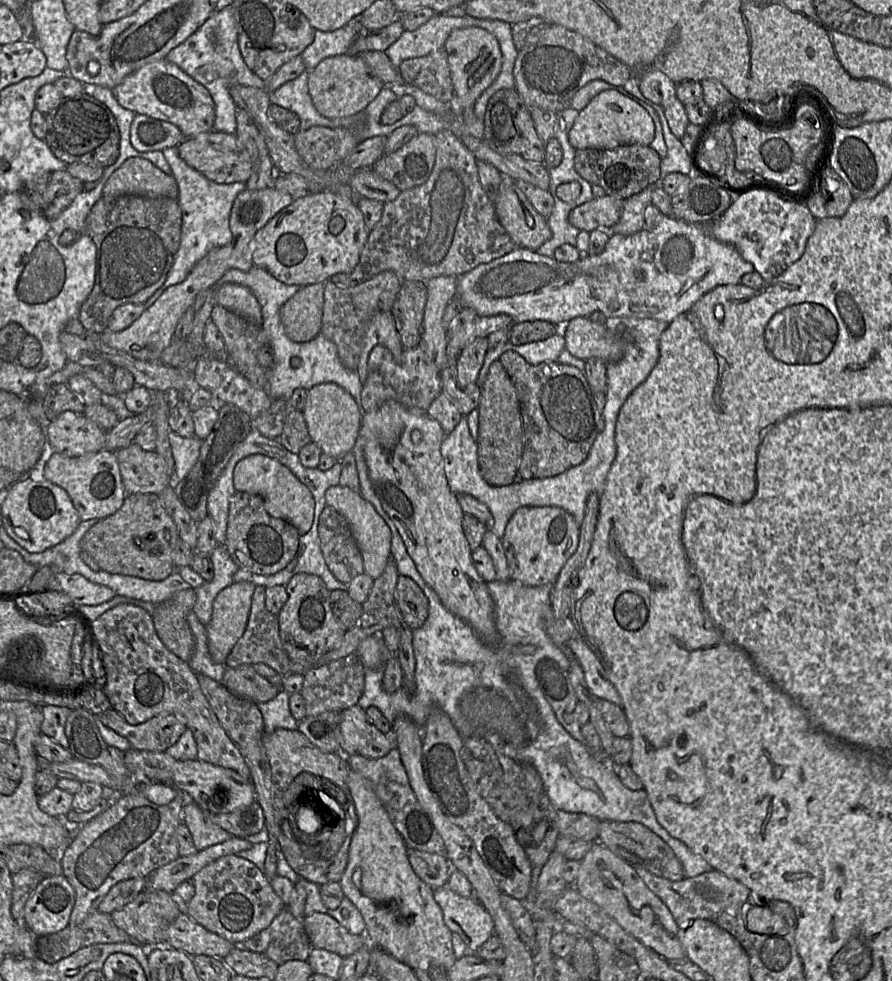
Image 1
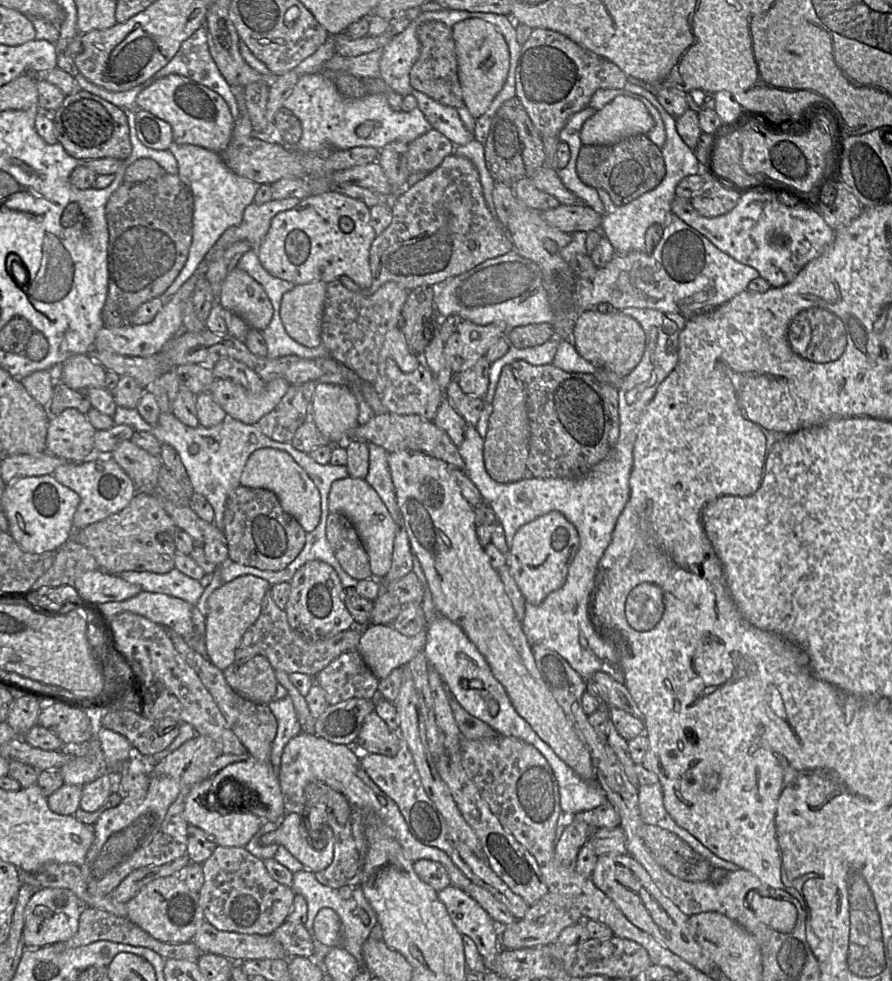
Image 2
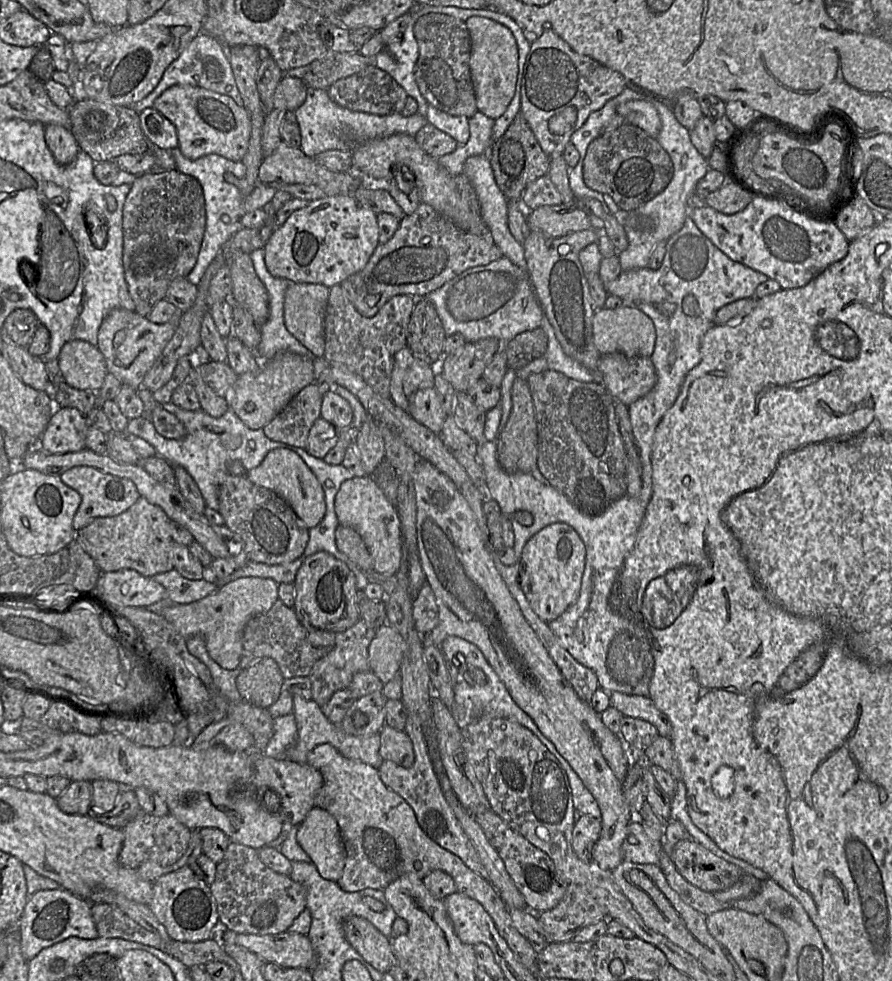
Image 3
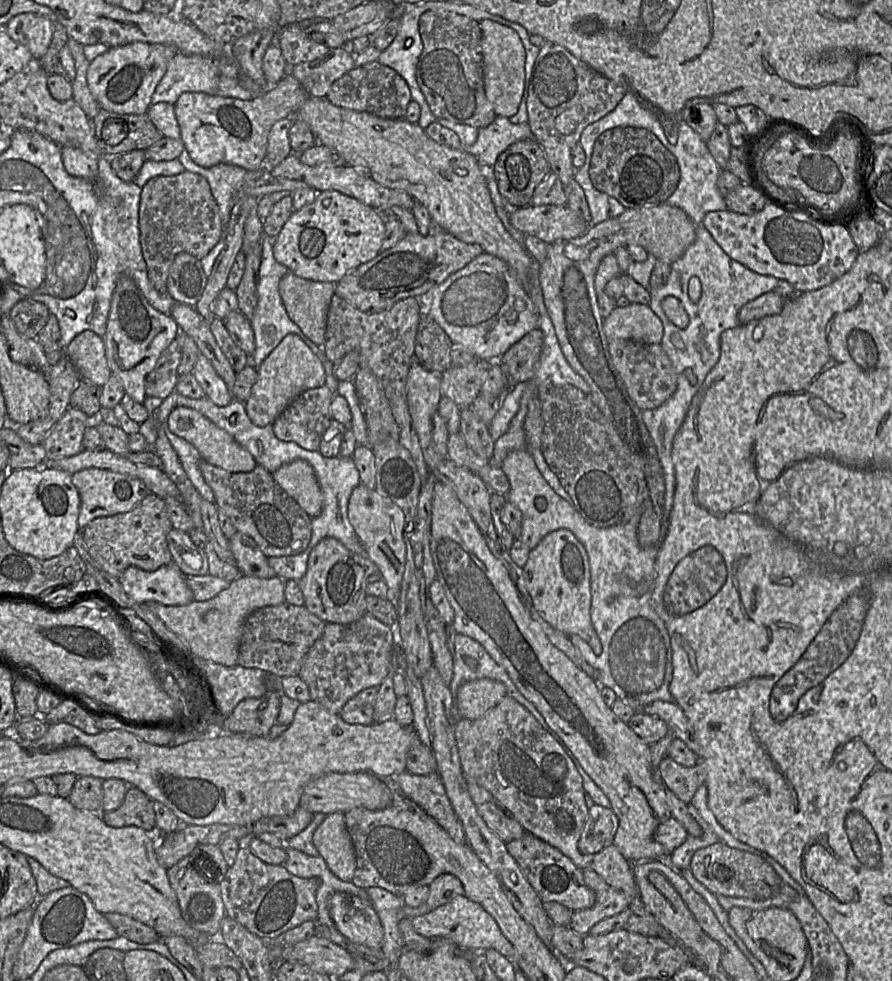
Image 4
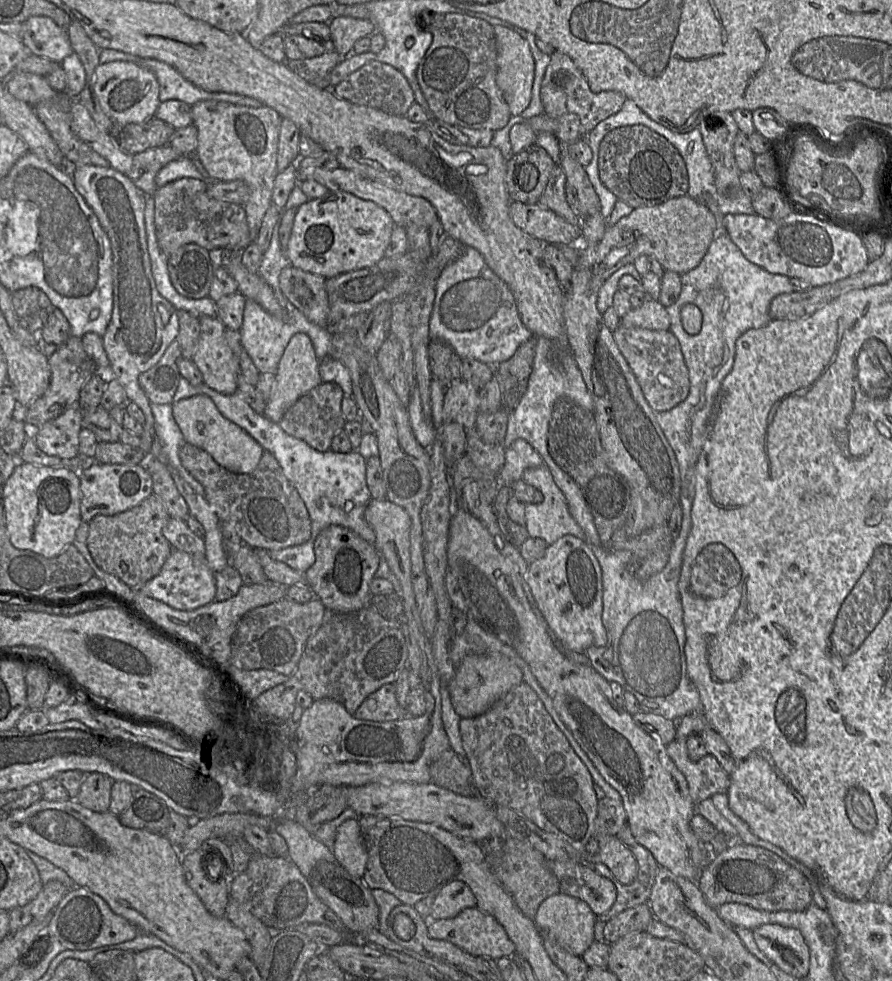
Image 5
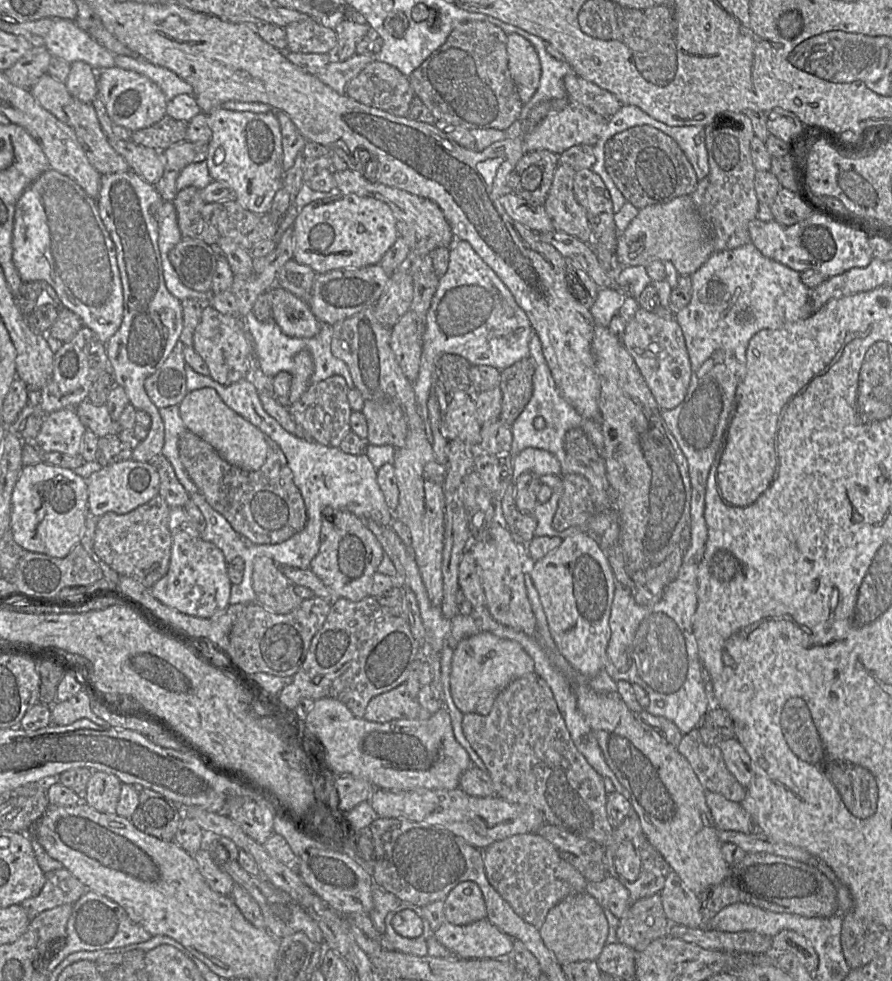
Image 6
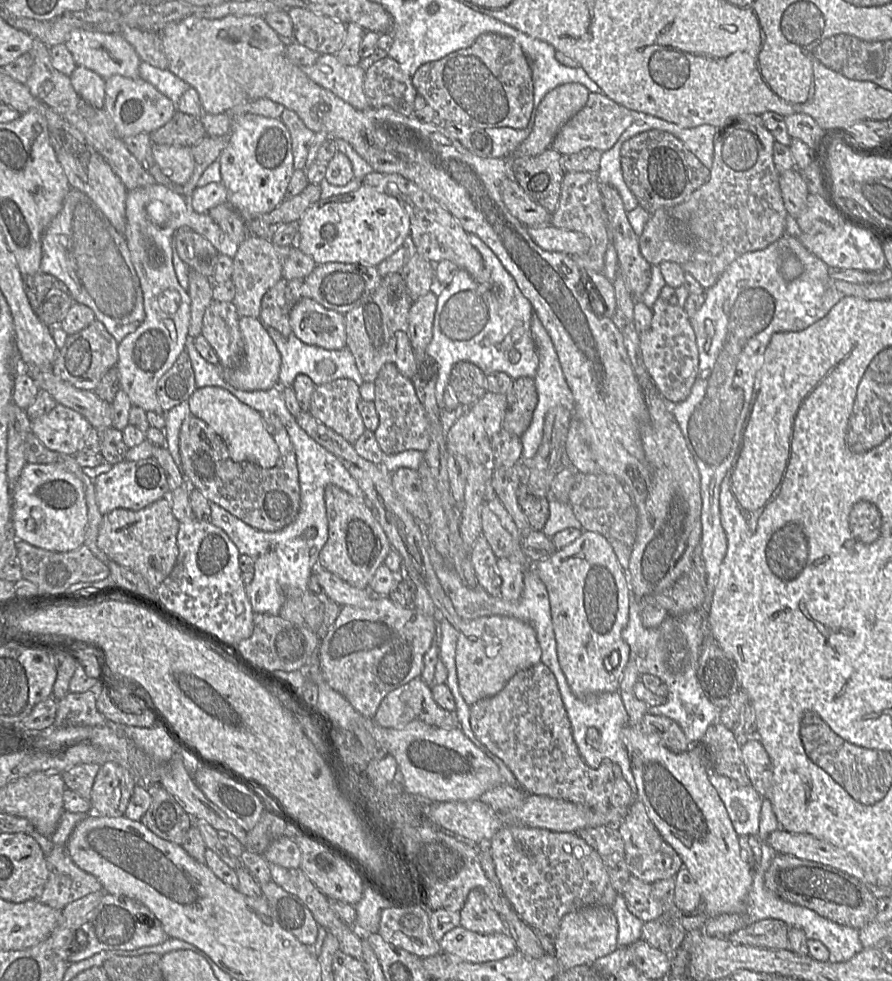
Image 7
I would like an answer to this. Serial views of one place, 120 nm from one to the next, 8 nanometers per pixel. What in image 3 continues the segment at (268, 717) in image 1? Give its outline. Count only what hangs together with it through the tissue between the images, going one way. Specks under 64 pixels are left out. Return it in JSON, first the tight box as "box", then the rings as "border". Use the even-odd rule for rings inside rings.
{"box":[263,713,297,760],"border":[[[293,713],[274,718],[273,733],[263,754],[279,760],[285,760],[288,750],[297,742],[297,726]]]}

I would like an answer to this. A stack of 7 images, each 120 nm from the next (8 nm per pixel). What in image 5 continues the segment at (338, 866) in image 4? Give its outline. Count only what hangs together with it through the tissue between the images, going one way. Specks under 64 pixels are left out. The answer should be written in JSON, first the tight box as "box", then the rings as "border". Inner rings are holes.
{"box":[332,819,367,878],"border":[[[348,819],[338,827],[332,852],[336,862],[351,876],[362,878],[367,863],[367,850],[358,819]]]}

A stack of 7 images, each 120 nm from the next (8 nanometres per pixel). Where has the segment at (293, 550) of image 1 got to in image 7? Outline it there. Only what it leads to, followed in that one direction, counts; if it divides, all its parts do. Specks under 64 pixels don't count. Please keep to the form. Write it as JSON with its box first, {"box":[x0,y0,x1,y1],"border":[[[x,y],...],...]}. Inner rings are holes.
{"box":[179,412,300,532],"border":[[[263,412],[261,417],[267,431],[279,448],[279,458],[274,467],[263,468],[251,462],[232,460],[223,439],[206,422],[192,414],[187,416],[182,423],[179,451],[182,471],[191,489],[198,489],[209,502],[216,503],[251,527],[264,532],[277,532],[294,522],[298,515],[300,508],[299,472],[293,444],[278,416],[271,412]]]}

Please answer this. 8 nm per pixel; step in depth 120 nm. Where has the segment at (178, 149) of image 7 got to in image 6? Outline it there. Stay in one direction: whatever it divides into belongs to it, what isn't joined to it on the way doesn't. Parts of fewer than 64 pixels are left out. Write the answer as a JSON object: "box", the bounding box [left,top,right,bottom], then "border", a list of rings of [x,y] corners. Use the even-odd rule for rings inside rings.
{"box":[109,140,165,185],"border":[[[109,140],[111,147],[127,162],[130,171],[154,185],[165,172],[163,151],[132,141]]]}

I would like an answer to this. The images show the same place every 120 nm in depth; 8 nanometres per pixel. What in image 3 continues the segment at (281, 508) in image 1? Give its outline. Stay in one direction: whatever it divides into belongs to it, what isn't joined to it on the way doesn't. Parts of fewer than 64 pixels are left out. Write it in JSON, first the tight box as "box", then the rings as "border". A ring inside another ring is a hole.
{"box":[227,448,326,529],"border":[[[275,448],[266,454],[257,467],[249,471],[239,461],[228,463],[227,471],[230,475],[246,475],[252,483],[275,492],[289,504],[309,529],[318,525],[325,515],[326,504],[321,484],[310,467],[294,451]]]}

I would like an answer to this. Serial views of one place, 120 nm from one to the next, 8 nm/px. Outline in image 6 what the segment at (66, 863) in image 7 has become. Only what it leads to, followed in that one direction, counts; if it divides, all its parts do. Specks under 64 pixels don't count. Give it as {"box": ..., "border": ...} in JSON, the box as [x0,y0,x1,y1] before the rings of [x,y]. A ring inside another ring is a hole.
{"box":[20,867,91,919],"border":[[[62,867],[45,873],[45,883],[39,894],[20,904],[32,919],[46,910],[63,904],[73,904],[88,891],[91,890]]]}

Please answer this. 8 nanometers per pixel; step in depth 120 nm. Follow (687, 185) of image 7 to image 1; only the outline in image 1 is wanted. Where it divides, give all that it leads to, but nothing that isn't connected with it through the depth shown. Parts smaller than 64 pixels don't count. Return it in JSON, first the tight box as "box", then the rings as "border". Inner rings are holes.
{"box":[574,144,661,200],"border":[[[639,144],[614,149],[586,148],[575,151],[574,168],[591,184],[600,186],[606,194],[625,200],[660,179],[661,158],[650,146]]]}

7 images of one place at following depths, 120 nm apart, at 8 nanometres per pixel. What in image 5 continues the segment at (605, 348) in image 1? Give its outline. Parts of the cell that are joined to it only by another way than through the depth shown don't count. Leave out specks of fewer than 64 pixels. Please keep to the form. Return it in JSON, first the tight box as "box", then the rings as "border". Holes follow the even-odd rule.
{"box":[619,299,670,330],"border":[[[651,299],[639,307],[632,307],[620,318],[619,325],[651,330],[668,330],[670,318],[666,308],[659,301]]]}

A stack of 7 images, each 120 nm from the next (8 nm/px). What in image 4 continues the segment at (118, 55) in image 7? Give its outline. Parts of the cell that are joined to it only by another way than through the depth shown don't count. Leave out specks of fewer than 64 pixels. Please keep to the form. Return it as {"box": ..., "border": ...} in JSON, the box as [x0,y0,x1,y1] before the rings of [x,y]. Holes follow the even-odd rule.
{"box":[4,13,53,59],"border":[[[33,13],[14,16],[4,25],[4,30],[11,39],[25,46],[36,59],[47,52],[53,37],[51,21]]]}

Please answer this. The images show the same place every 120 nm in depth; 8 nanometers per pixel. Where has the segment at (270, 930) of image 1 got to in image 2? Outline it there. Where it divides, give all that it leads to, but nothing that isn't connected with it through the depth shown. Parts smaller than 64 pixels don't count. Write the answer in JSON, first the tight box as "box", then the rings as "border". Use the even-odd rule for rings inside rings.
{"box":[272,921,314,958],"border":[[[285,921],[272,936],[279,941],[287,954],[287,958],[311,957],[314,954],[313,937],[305,925]]]}

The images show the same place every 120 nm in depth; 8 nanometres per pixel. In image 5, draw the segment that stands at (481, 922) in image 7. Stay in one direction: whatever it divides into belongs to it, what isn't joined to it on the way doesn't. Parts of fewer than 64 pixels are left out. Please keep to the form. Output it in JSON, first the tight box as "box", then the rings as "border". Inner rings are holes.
{"box":[429,881,476,919],"border":[[[452,881],[444,886],[434,897],[429,918],[449,919],[466,908],[476,906],[476,899],[469,886],[463,881]]]}

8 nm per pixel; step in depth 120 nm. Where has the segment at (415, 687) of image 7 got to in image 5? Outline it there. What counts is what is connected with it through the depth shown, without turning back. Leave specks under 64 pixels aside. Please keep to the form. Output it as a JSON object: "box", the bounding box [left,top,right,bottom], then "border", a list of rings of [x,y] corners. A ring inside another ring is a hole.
{"box":[353,683,407,722],"border":[[[393,683],[385,684],[364,699],[353,717],[358,720],[387,722],[407,717],[405,708],[399,705]]]}

